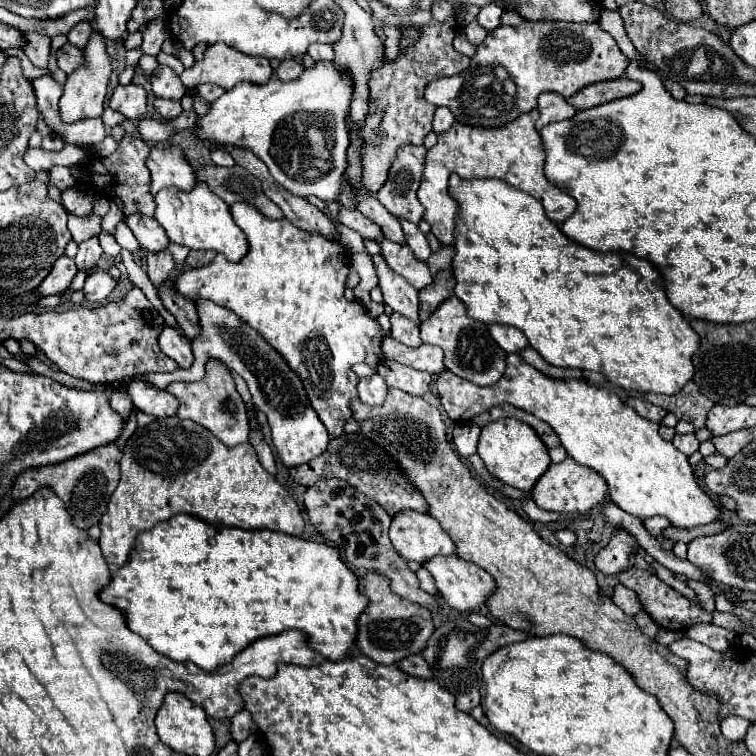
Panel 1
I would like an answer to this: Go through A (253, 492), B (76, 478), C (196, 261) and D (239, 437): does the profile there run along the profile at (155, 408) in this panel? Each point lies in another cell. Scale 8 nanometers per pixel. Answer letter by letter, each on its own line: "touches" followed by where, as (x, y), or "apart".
A: touches (166, 417)
B: apart
C: apart
D: touches (176, 399)

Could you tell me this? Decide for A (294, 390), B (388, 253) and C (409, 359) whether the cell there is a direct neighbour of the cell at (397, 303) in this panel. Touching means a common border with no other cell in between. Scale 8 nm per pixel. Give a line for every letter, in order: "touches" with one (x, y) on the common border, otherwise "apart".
A: apart
B: touches (397, 273)
C: apart

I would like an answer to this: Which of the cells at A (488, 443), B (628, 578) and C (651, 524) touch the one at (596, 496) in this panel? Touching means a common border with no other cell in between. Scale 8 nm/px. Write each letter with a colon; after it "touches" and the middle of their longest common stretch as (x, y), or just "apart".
A: touches (540, 476)
B: apart
C: apart

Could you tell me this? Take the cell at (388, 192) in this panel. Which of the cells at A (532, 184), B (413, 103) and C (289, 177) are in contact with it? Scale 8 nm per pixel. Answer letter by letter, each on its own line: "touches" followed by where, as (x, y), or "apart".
A: touches (419, 185)
B: touches (393, 163)
C: apart

